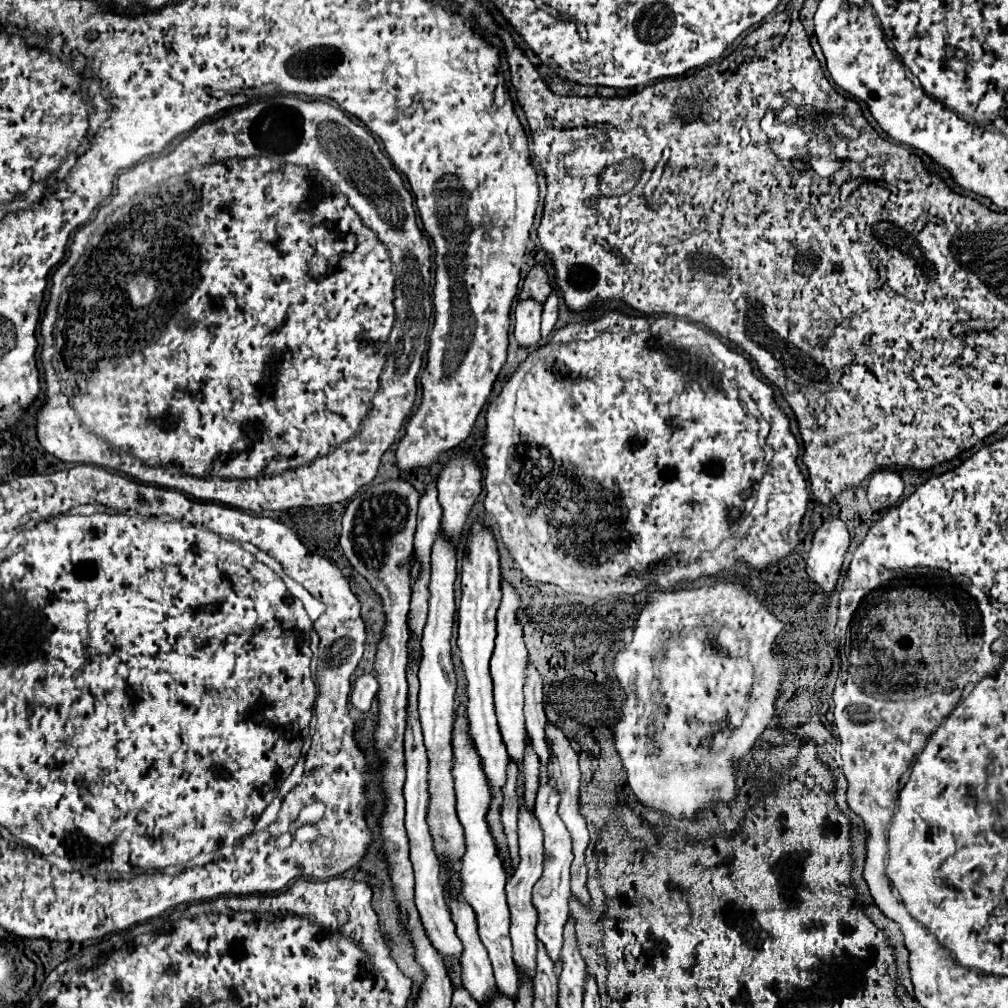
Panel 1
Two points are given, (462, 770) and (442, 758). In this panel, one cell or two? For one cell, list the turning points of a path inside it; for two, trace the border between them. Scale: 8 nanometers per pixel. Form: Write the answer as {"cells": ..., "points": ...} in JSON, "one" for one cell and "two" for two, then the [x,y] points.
{"cells":"two","points":[[458,706],[452,733],[452,749],[454,752],[452,773],[456,794],[456,811],[464,828],[466,850]]}

